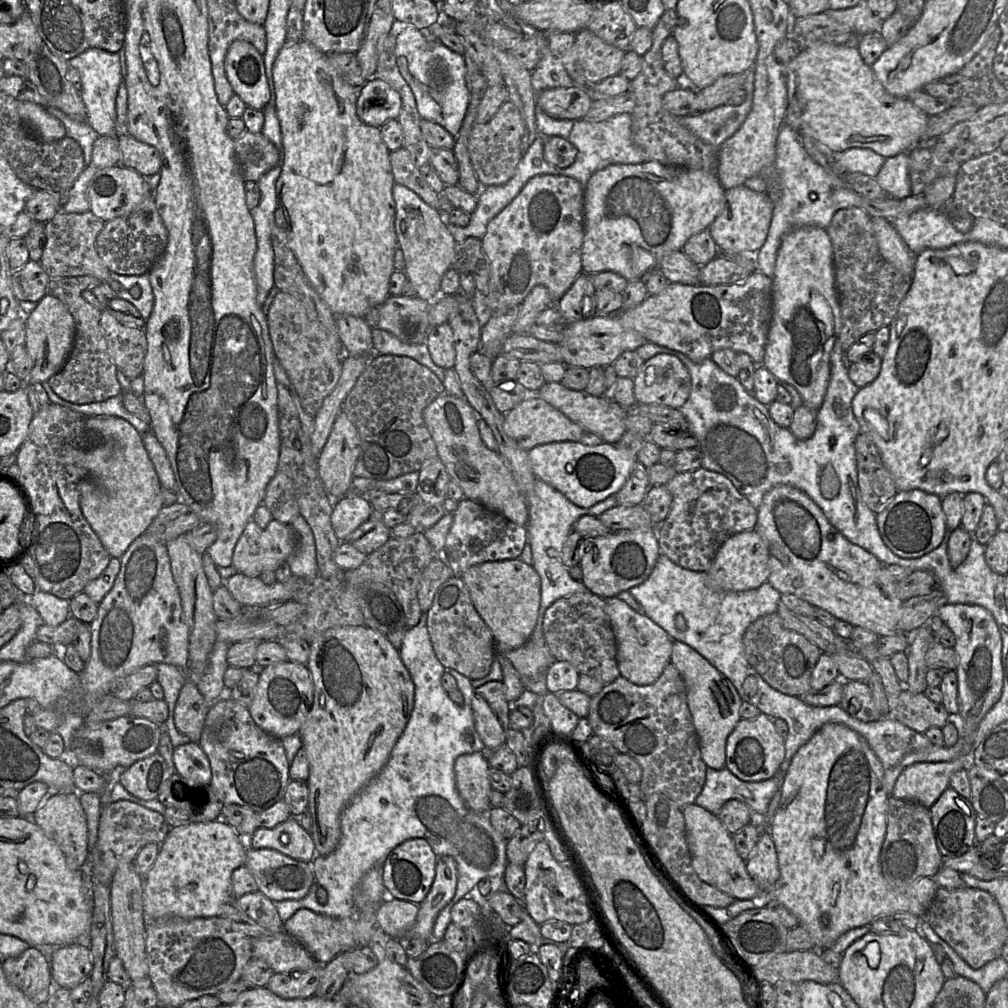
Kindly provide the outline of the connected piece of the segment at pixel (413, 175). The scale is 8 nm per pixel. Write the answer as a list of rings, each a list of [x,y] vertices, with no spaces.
[[[403,147],[389,153],[395,183],[414,191],[425,203],[439,210],[437,193],[422,178],[410,155]]]

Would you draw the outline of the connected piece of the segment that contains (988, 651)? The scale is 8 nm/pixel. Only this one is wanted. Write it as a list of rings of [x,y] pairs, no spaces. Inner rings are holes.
[[[948,603],[940,607],[935,616],[939,617],[955,636],[956,643],[953,649],[958,657],[958,665],[955,672],[958,679],[959,714],[954,719],[959,724],[960,736],[970,737],[976,732],[983,717],[1000,699],[1002,694],[1003,668],[1000,632],[992,614],[987,609],[978,605]]]

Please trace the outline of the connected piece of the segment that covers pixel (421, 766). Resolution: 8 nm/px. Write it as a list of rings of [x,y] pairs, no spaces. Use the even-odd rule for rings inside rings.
[[[422,613],[419,623],[412,627],[407,628],[404,633],[402,646],[399,650],[399,654],[401,657],[402,662],[404,663],[405,667],[407,668],[408,672],[411,675],[411,678],[414,683],[414,707],[409,718],[409,721],[402,733],[402,735],[397,740],[390,757],[383,767],[383,769],[352,799],[349,805],[345,808],[341,816],[341,837],[338,846],[336,849],[326,856],[316,855],[315,858],[312,860],[312,869],[314,872],[315,883],[312,884],[309,892],[307,895],[299,900],[282,900],[282,901],[274,901],[275,908],[277,909],[278,915],[283,923],[285,923],[291,916],[293,916],[296,911],[300,909],[309,909],[312,912],[317,914],[335,917],[335,918],[349,918],[355,915],[355,906],[354,906],[354,899],[353,893],[354,889],[361,880],[361,878],[375,866],[383,865],[386,858],[389,854],[400,844],[403,842],[413,839],[413,838],[423,838],[425,839],[429,845],[431,846],[433,852],[437,857],[442,856],[450,856],[452,857],[457,865],[458,871],[458,881],[457,885],[458,889],[454,895],[454,898],[451,900],[451,903],[457,903],[460,899],[464,898],[468,895],[473,888],[483,879],[489,879],[491,881],[491,894],[497,891],[508,891],[507,887],[504,883],[503,876],[508,864],[507,854],[506,854],[506,845],[507,841],[502,836],[500,836],[490,821],[490,812],[473,812],[469,810],[463,800],[461,799],[455,783],[455,774],[454,774],[454,763],[458,756],[463,754],[471,754],[475,752],[487,752],[485,750],[485,746],[477,733],[475,726],[474,726],[474,719],[472,715],[472,708],[471,705],[467,705],[463,703],[463,705],[458,705],[454,703],[446,691],[444,690],[441,684],[442,675],[445,673],[446,668],[440,663],[438,658],[435,655],[433,650],[433,646],[430,640],[429,632],[427,629],[427,614]],[[318,886],[323,887],[326,889],[328,894],[328,899],[325,904],[320,904],[316,897],[316,891]]]

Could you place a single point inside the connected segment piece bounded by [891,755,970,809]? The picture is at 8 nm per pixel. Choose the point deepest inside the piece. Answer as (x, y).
(923, 783)

